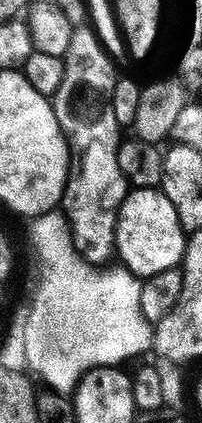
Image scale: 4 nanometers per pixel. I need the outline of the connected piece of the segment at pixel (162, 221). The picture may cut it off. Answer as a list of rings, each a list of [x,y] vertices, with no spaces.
[[[129,188],[120,204],[116,220],[115,256],[120,256],[119,264],[131,271],[135,277],[149,279],[167,269],[177,268],[184,259],[186,234],[178,223],[178,211],[174,211],[174,203],[166,199],[159,188]]]

